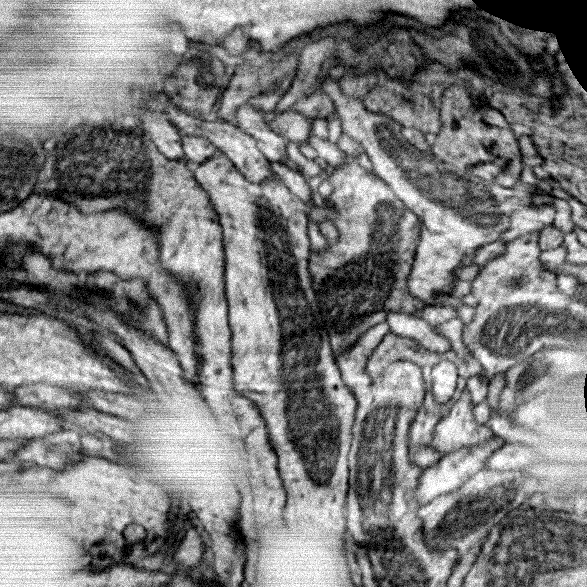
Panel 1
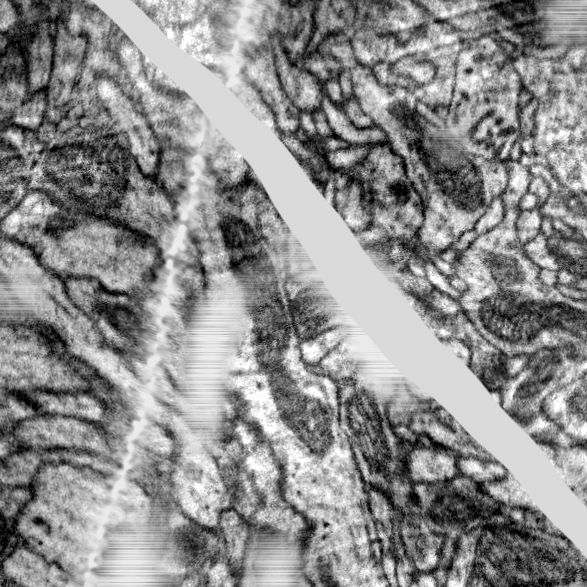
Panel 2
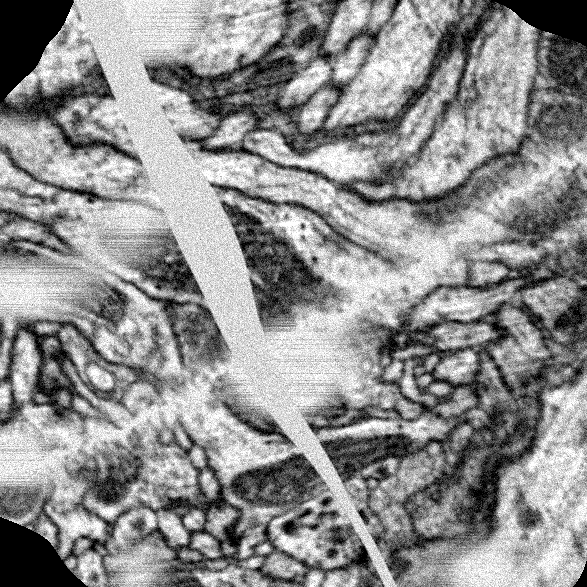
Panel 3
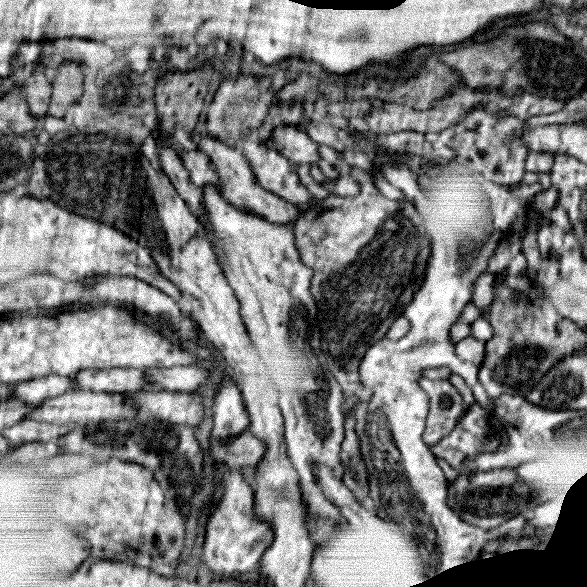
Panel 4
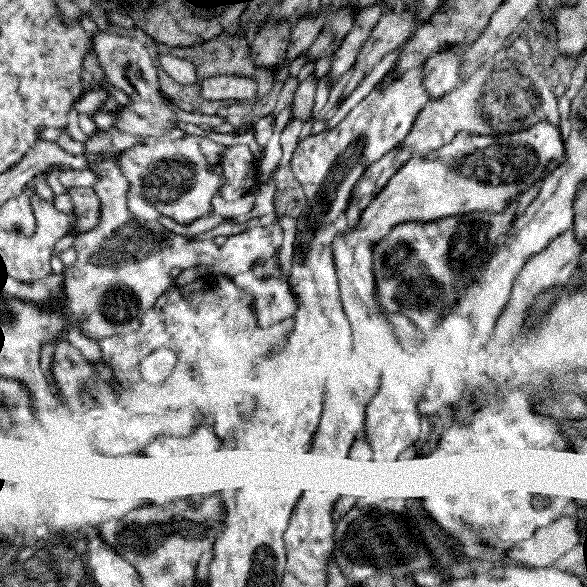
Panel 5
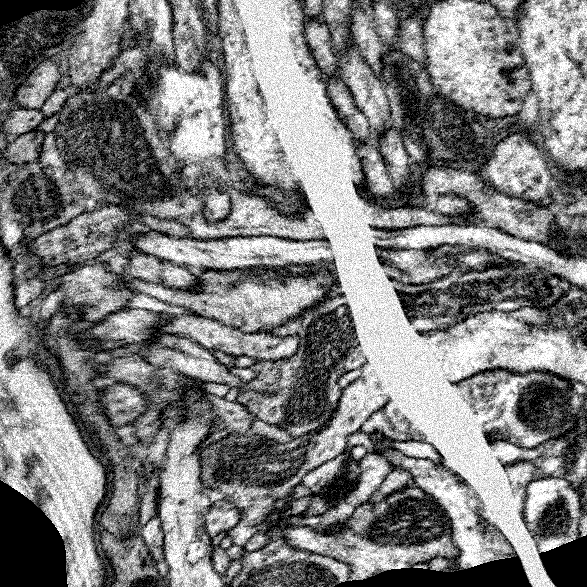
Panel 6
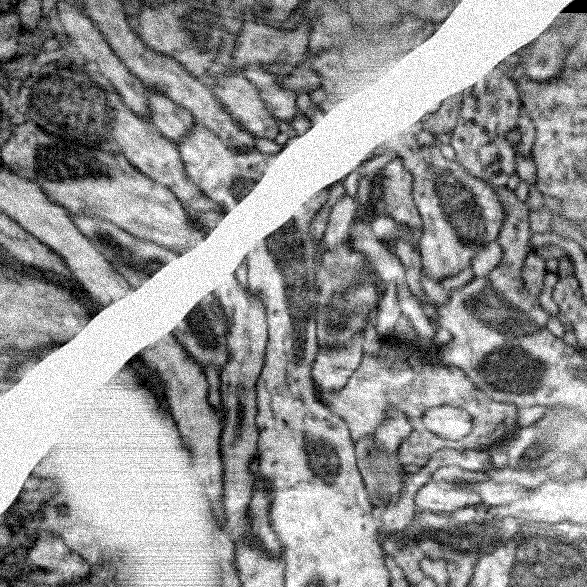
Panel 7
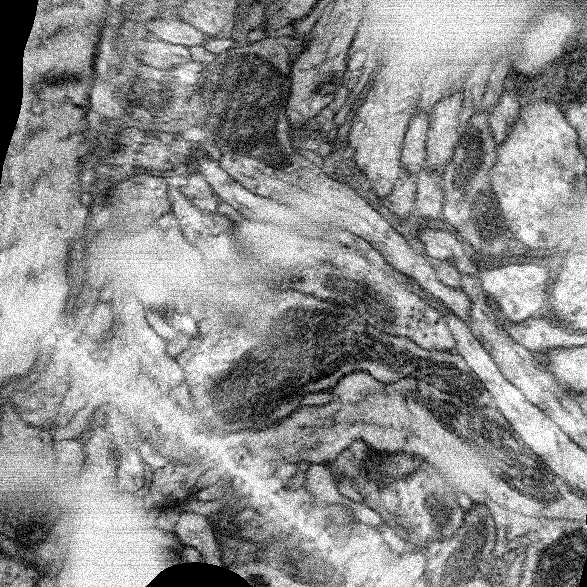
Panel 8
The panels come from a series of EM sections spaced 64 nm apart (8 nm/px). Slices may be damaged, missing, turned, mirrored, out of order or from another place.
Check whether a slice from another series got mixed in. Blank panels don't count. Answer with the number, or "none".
none

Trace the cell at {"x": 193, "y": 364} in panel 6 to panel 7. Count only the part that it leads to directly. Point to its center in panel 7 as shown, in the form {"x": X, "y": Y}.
{"x": 281, "y": 102}

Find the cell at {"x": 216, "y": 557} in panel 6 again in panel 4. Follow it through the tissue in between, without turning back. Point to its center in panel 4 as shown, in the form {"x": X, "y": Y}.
{"x": 538, "y": 162}

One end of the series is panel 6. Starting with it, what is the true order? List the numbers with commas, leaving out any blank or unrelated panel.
6, 8, 4, 3, 1, 2, 7, 5

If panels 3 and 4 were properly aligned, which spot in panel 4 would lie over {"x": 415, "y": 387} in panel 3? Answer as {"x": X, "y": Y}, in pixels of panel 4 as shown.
{"x": 332, "y": 163}

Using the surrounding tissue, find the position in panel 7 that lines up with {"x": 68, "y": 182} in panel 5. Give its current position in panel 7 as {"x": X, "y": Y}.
{"x": 543, "y": 251}

